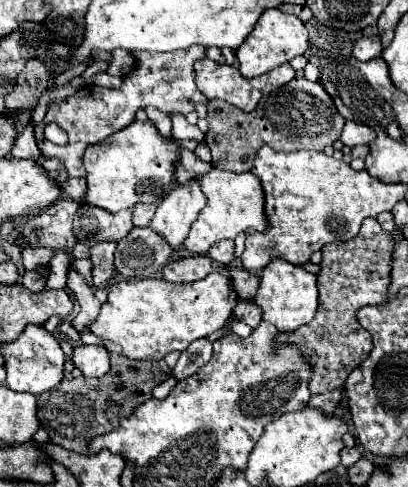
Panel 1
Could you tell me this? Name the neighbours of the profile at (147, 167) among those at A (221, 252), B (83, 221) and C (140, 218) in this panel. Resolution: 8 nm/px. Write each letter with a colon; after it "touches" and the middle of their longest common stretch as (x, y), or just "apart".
A: apart
B: touches (106, 208)
C: touches (144, 202)

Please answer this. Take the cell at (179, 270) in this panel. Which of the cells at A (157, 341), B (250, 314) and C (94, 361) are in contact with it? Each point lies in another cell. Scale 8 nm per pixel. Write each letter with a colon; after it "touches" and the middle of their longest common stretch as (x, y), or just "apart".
A: touches (185, 282)
B: apart
C: apart

